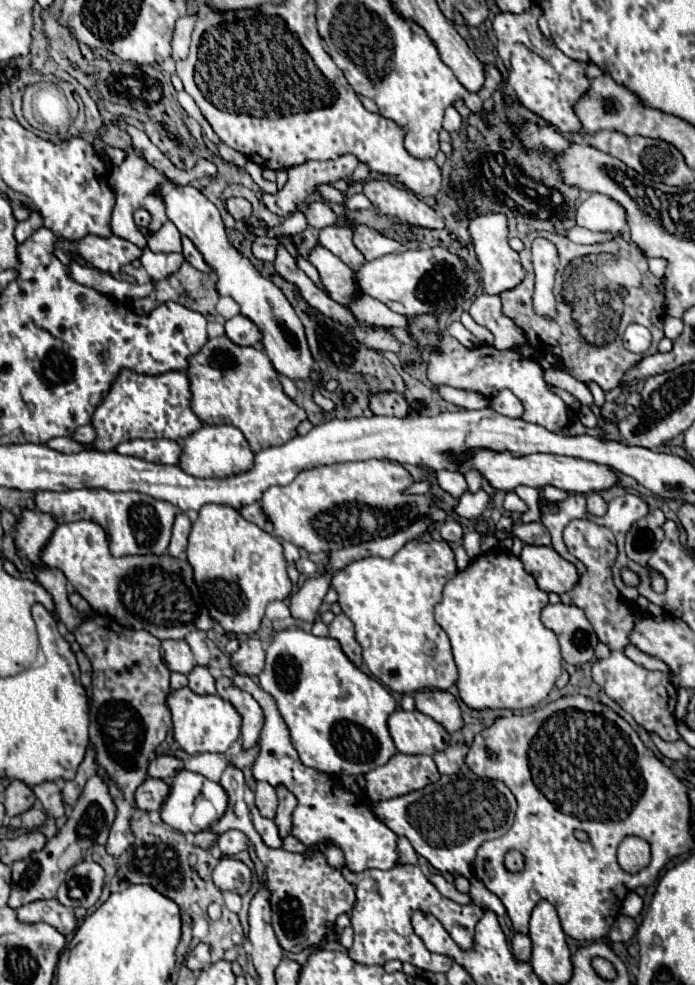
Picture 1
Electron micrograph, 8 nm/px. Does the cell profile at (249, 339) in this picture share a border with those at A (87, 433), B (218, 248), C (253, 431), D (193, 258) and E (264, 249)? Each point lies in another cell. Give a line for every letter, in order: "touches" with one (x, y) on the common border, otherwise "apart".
A: apart
B: touches (255, 327)
C: touches (240, 344)
D: apart
E: apart

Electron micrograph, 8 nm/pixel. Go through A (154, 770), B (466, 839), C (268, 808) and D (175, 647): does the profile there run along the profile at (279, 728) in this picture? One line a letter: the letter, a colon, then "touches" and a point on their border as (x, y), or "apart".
A: apart
B: touches (382, 821)
C: touches (266, 782)
D: apart

